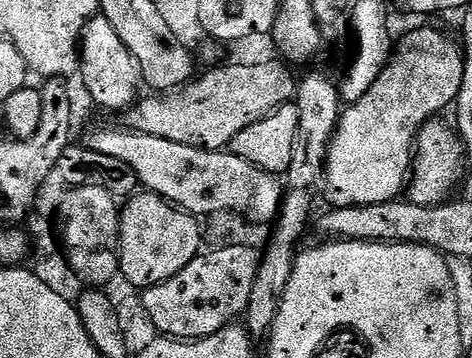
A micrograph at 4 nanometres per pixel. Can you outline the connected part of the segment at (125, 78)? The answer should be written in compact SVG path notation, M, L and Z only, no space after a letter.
M95 16L82 30L80 39L80 75L82 82L86 85L86 90L90 93L90 98L98 106L103 106L106 110L119 110L125 112L138 101L140 91L138 86L143 85L142 69L128 52L124 40L116 36L116 28L101 16Z

